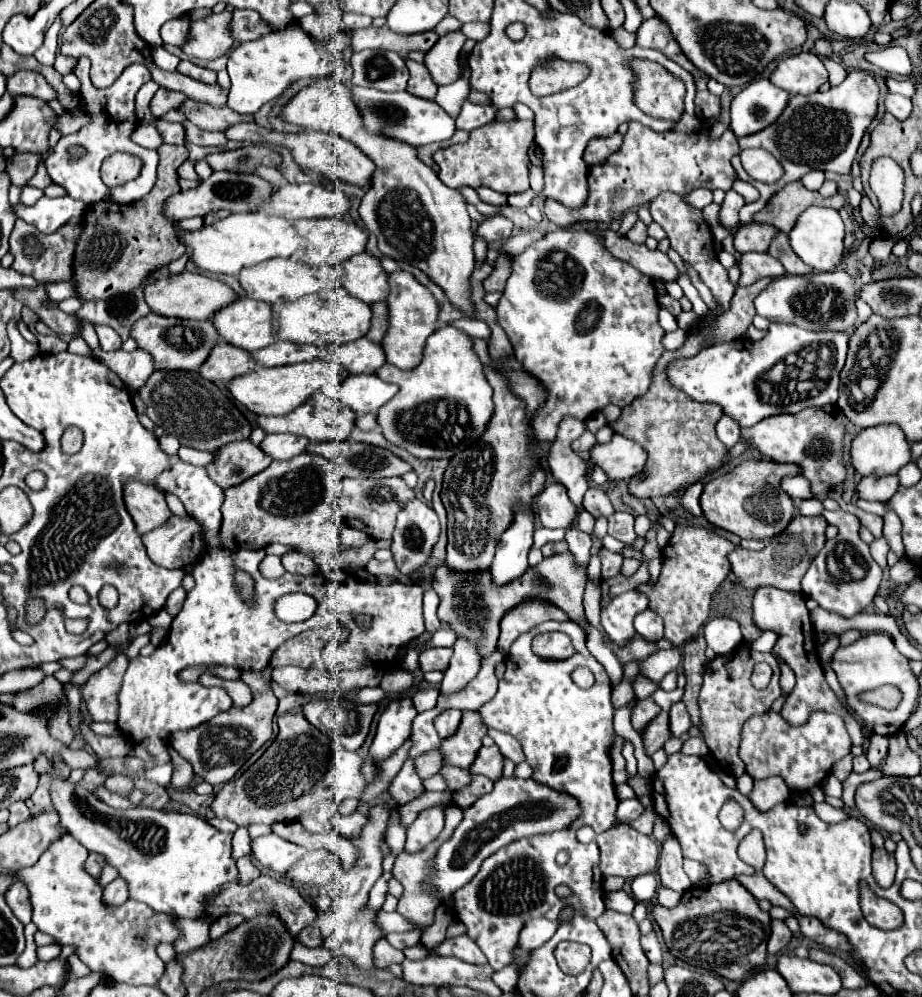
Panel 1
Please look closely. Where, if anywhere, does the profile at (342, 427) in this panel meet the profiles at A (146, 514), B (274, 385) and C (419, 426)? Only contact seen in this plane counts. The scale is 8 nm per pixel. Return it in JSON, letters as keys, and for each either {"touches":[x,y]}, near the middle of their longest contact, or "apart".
{"A":"apart","B":{"touches":[287,412]},"C":"apart"}

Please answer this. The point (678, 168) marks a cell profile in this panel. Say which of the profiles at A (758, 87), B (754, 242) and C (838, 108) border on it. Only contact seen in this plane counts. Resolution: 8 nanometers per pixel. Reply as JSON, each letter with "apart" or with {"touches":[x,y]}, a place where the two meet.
{"A":{"touches":[733,132]},"B":"apart","C":{"touches":[732,165]}}

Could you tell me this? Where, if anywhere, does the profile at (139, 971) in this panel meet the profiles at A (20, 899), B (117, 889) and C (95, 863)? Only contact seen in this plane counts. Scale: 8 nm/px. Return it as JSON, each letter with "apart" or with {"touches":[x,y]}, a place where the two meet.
{"A":{"touches":[29,896]},"B":{"touches":[111,904]},"C":{"touches":[86,869]}}

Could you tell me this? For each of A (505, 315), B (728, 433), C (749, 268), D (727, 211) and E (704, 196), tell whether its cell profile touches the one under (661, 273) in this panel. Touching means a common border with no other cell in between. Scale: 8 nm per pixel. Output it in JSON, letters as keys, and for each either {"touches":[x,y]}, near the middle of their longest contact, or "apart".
{"A":{"touches":[621,258]},"B":"apart","C":"apart","D":"apart","E":"apart"}

